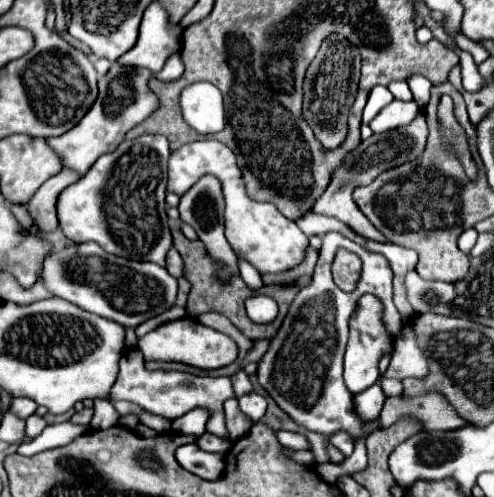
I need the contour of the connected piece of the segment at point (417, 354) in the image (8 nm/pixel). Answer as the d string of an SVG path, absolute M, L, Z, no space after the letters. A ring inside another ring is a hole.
M404 324L400 334L396 336L388 372L382 378L398 378L398 380L420 378L422 380L428 376L428 372L430 372L428 360L416 342L414 330L410 324Z

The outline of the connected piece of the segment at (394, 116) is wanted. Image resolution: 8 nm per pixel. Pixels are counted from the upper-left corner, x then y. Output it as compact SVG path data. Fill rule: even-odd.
M394 100L390 106L386 106L372 122L370 128L374 132L388 132L400 126L410 124L416 116L420 114L420 106L412 100L412 102L402 102L402 100Z

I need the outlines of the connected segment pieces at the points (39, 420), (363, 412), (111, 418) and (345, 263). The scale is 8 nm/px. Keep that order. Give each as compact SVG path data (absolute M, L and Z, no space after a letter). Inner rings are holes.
M32 414L32 416L26 420L26 434L28 434L28 438L36 438L46 426L48 426L48 424L46 424L44 416Z
M376 382L370 388L366 388L364 392L356 394L354 406L356 406L356 412L360 414L360 418L378 418L382 406L384 406L384 400L386 400L386 394L384 394L382 386Z
M108 399L94 400L94 415L90 427L94 430L106 429L118 423L119 414Z
M338 252L332 263L332 275L344 292L356 288L362 270L362 260L352 252Z

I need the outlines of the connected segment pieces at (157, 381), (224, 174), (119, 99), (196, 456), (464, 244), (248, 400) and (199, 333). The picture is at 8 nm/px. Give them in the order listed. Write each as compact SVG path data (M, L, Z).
M132 348L136 352L124 352L120 360L120 374L110 390L112 400L128 400L144 410L164 416L168 420L180 418L186 412L194 408L208 408L212 412L206 430L210 434L216 434L220 438L228 438L228 430L224 424L224 412L222 412L222 402L234 396L232 382L230 378L210 378L210 376L194 376L186 372L172 372L172 370L146 370L144 368L144 358L138 348Z
M200 140L184 144L180 150L170 154L170 164L168 164L170 192L176 192L178 196L184 194L204 174L216 174L222 182L222 192L226 198L226 212L224 212L226 238L238 256L244 256L250 264L254 264L260 270L260 274L284 272L302 262L304 250L308 246L308 236L292 220L284 218L274 204L256 202L246 194L244 178L236 164L236 156L228 146L224 146L218 140Z
M112 64L108 74L98 80L100 94L92 110L88 110L88 114L80 120L80 124L76 124L68 134L48 140L48 144L64 158L66 168L80 170L80 176L84 176L90 170L90 166L98 160L98 156L116 150L128 130L144 122L148 116L152 116L158 110L160 100L148 88L148 82L152 76L154 74L148 68Z
M184 444L178 448L178 462L204 480L216 480L223 475L226 467L224 459L224 454L204 452L196 444Z
M470 228L470 230L466 230L460 238L458 238L458 246L460 246L460 250L464 250L466 254L474 248L474 244L476 244L476 238L478 238L478 232L474 230L474 228Z
M246 394L242 398L238 398L240 402L240 410L242 414L246 414L252 422L258 422L264 414L266 414L266 400L260 394Z
M182 318L168 324L162 324L160 328L148 332L144 338L140 338L138 348L142 350L146 360L170 360L170 362L184 362L202 370L222 368L236 360L238 350L236 344L222 332L216 332L208 326L202 326L196 322L196 318Z

